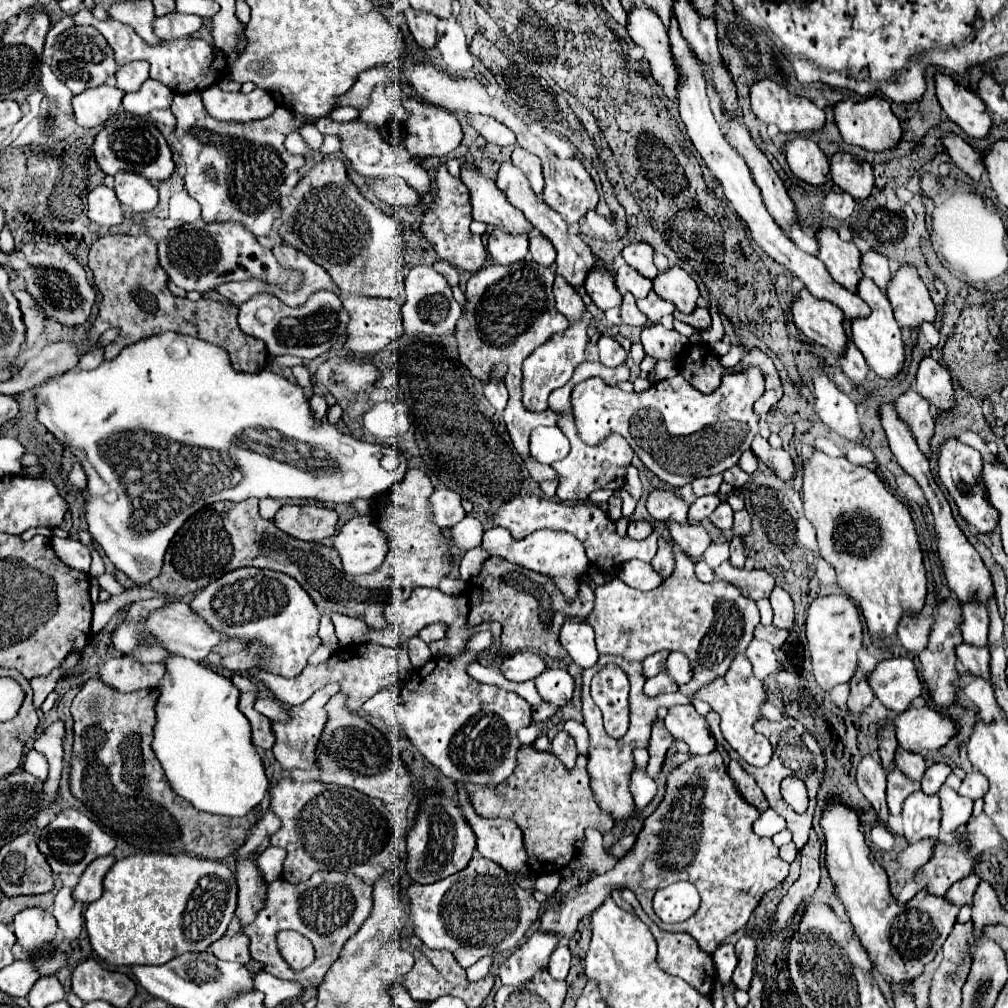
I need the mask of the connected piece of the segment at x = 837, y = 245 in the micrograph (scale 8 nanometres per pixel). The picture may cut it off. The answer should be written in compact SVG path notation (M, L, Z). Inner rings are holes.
M821 228L817 232L817 240L819 260L825 264L831 278L849 292L857 294L857 286L863 278L861 252L857 250L857 246L853 242L843 242L831 228Z

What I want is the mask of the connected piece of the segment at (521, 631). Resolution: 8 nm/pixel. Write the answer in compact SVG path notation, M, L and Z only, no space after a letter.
M487 558L481 566L481 572L467 580L467 598L469 626L477 626L487 620L495 620L503 626L501 646L497 650L499 656L509 656L515 652L539 652L549 658L567 656L567 652L559 644L559 630L563 622L583 622L593 610L595 602L593 590L587 584L581 584L575 604L569 606L569 602L563 600L553 580L547 580L547 576L541 576L539 572L525 570L517 564L509 564L501 558Z

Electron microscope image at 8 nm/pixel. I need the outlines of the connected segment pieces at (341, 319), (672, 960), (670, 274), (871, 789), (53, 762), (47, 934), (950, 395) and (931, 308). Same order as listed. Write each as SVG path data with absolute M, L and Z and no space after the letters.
M317 290L299 308L283 304L273 294L255 294L245 304L239 304L237 320L245 334L265 342L269 354L291 354L303 360L313 360L325 354L345 336L349 314L337 294L333 294L331 290Z
M623 890L621 896L623 896L623 900L627 900L627 902L635 908L637 916L649 926L651 934L655 936L655 940L657 940L657 948L659 948L657 964L659 964L667 974L671 974L671 976L679 976L681 980L685 980L687 984L691 984L697 992L701 992L701 994L705 994L705 996L711 994L713 984L715 984L715 966L713 966L713 958L711 958L711 954L703 952L703 950L699 948L699 944L695 944L695 940L693 940L689 934L683 934L683 932L663 932L661 928L657 928L657 926L653 924L653 920L649 920L649 916L641 910L641 904L639 904L639 900L635 898L635 894L633 894L631 890Z
M673 266L667 272L659 274L657 280L653 280L653 290L663 300L673 302L675 308L683 314L691 314L699 298L697 282L679 266Z
M865 754L857 766L857 786L863 792L863 796L871 802L879 818L883 820L889 818L889 810L885 802L885 778L887 778L887 772L879 756Z
M59 720L59 722L53 722L49 728L45 728L35 738L35 744L33 744L33 748L45 754L45 758L49 760L48 778L43 789L47 800L53 797L60 782L61 770L63 770L63 738L65 738L65 726Z
M29 908L19 912L13 926L17 944L29 956L39 952L45 944L53 944L57 936L57 920L43 908Z
M931 356L919 364L915 390L935 408L935 414L949 414L955 410L955 392L949 372Z
M901 266L893 274L893 280L887 288L887 298L901 328L915 330L923 322L935 322L935 304L931 302L929 292L913 266Z

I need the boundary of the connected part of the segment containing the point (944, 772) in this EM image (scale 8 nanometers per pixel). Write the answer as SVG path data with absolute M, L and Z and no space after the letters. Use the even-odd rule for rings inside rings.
M933 762L933 764L925 770L925 774L923 774L923 778L921 778L921 788L923 788L923 792L925 792L925 794L937 794L939 788L941 788L941 784L943 784L945 778L949 776L949 772L951 772L951 768L949 768L945 762Z

